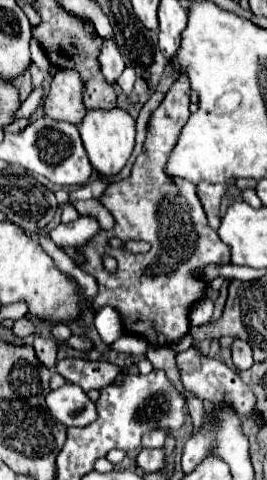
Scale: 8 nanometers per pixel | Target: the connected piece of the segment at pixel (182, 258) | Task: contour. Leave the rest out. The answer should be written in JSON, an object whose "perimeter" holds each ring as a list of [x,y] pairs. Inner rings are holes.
{"perimeter":[[[180,73],[178,81],[170,87],[164,101],[150,117],[146,143],[132,165],[130,177],[110,183],[104,195],[100,197],[102,205],[110,209],[110,213],[116,219],[114,229],[100,231],[90,241],[90,245],[80,247],[80,251],[88,259],[86,265],[82,265],[82,269],[94,275],[98,281],[98,297],[94,299],[92,307],[114,307],[122,315],[122,323],[128,333],[142,335],[148,343],[154,345],[174,343],[180,337],[184,337],[186,329],[190,329],[188,315],[194,303],[208,293],[208,283],[198,277],[192,277],[192,271],[208,263],[230,261],[230,247],[226,247],[218,233],[208,227],[204,209],[196,193],[192,191],[194,185],[170,181],[164,171],[166,159],[190,117],[190,91],[192,89],[186,73]],[[112,237],[118,237],[122,241],[148,241],[152,249],[148,253],[112,249],[108,243]],[[106,255],[118,261],[116,271],[106,271]]]}

